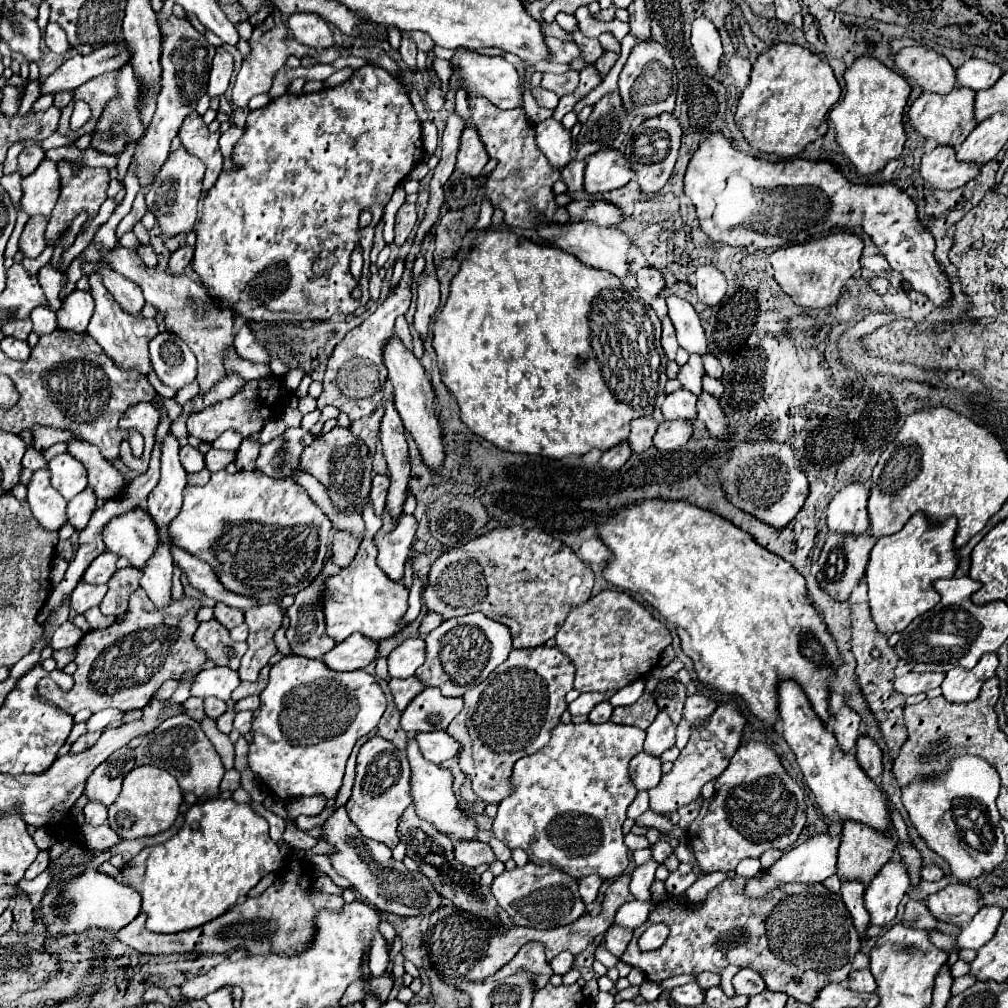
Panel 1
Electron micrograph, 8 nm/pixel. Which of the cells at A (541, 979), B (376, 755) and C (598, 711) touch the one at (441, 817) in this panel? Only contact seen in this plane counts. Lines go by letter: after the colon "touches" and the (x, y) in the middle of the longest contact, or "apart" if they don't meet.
A: apart
B: touches (410, 776)
C: apart

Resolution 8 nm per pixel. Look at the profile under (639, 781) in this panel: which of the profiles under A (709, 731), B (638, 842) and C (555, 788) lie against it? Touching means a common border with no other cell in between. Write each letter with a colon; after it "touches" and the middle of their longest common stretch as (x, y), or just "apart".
A: touches (657, 784)
B: apart
C: touches (628, 773)

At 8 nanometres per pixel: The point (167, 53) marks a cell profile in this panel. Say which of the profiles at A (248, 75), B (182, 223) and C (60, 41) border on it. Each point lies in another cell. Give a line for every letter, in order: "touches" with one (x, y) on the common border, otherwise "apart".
A: apart
B: touches (158, 171)
C: apart

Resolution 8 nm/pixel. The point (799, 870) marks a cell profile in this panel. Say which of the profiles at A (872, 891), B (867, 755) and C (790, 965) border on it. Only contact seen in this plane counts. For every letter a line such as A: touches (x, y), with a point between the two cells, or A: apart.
A: apart
B: apart
C: touches (775, 888)

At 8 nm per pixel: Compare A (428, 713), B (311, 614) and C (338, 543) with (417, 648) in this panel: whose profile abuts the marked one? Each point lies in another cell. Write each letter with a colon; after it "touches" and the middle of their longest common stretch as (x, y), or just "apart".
A: apart
B: apart
C: apart

